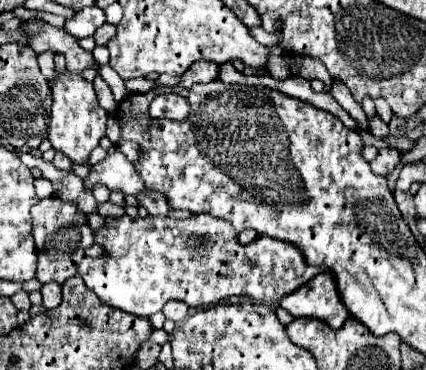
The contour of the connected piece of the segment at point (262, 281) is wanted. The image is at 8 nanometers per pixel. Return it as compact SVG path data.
M209 213L191 215L189 219L177 221L169 217L105 217L105 225L95 231L95 245L103 247L103 255L99 257L83 257L79 263L79 277L85 285L107 305L121 309L125 313L133 313L139 317L151 317L161 311L163 305L171 299L185 301L191 307L213 305L219 299L245 295L263 303L277 303L283 295L295 291L311 277L323 271L323 267L307 265L307 259L295 245L287 241L279 241L273 237L259 235L251 243L241 245L237 241L237 233L229 221L211 217Z

